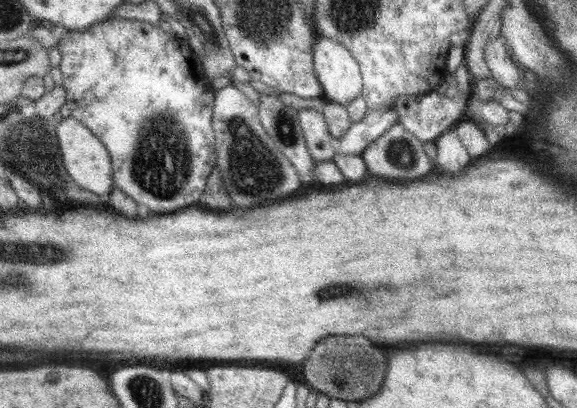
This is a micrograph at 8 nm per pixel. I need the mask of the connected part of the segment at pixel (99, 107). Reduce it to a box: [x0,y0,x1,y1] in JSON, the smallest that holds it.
[57,19,216,214]

